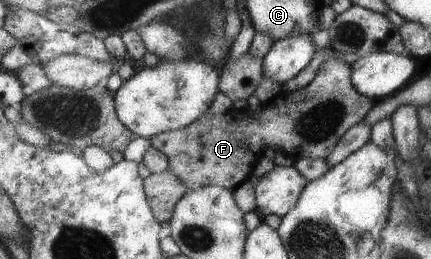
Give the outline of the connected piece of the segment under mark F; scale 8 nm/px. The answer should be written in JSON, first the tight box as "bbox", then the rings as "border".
{"bbox":[152,51,373,191],"border":[[[336,51],[336,55],[323,64],[317,77],[298,92],[277,93],[271,101],[253,105],[247,110],[232,108],[222,114],[206,114],[187,128],[161,132],[152,139],[152,145],[165,153],[172,161],[175,175],[184,181],[189,179],[186,181],[189,191],[211,184],[230,190],[235,189],[237,185],[249,180],[253,171],[252,167],[263,156],[265,147],[280,150],[293,161],[301,158],[327,159],[335,151],[337,144],[347,131],[363,121],[365,115],[373,107],[373,101],[369,101],[369,96],[362,94],[352,81],[352,64],[341,61],[338,58],[339,54],[341,53]]]}

